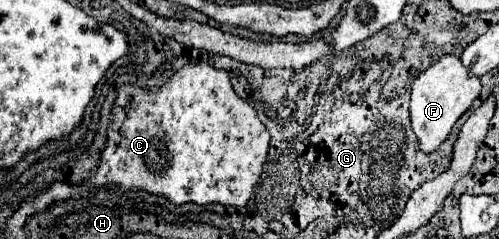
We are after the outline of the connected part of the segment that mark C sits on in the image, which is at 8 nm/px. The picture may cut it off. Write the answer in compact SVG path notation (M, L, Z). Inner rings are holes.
M187 63L157 89L135 85L123 85L119 89L107 127L107 143L93 169L93 187L115 185L125 191L143 189L167 195L177 205L187 201L199 205L215 201L243 207L261 177L267 149L269 131L259 121L255 109L233 91L229 75L209 63Z

